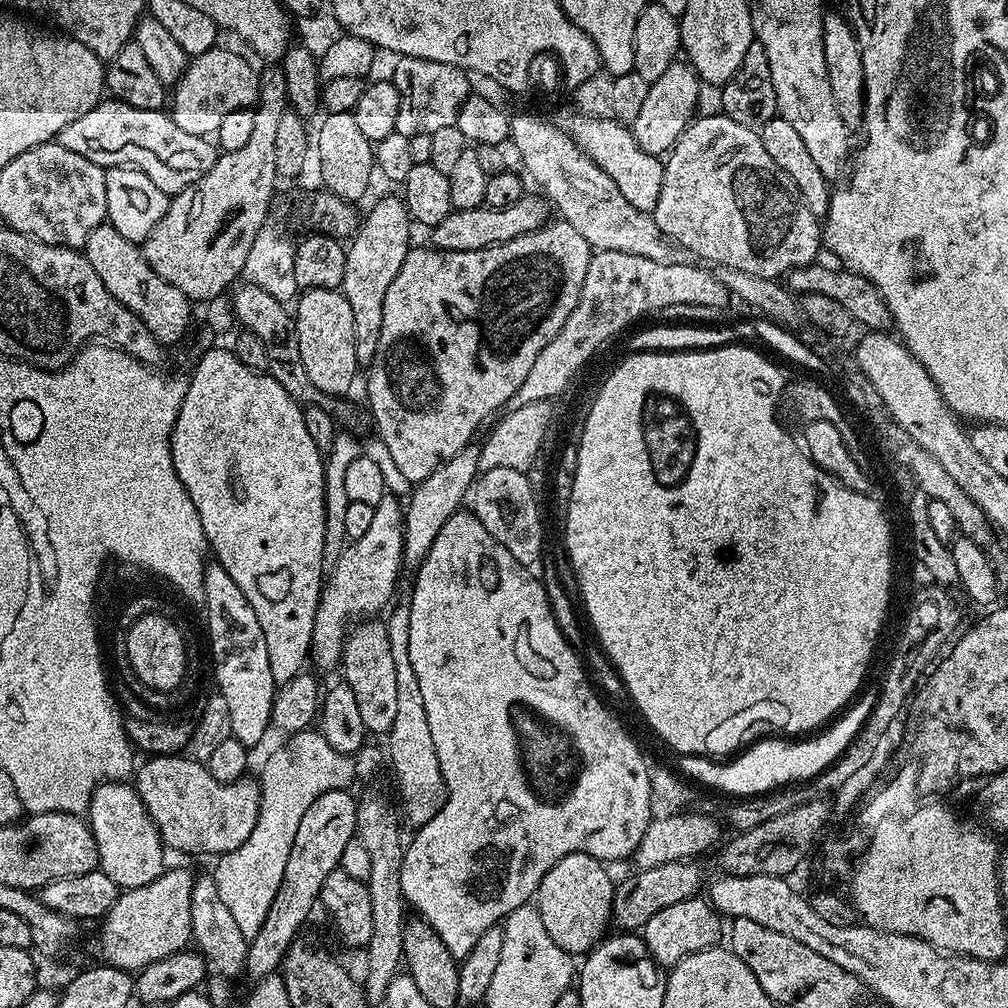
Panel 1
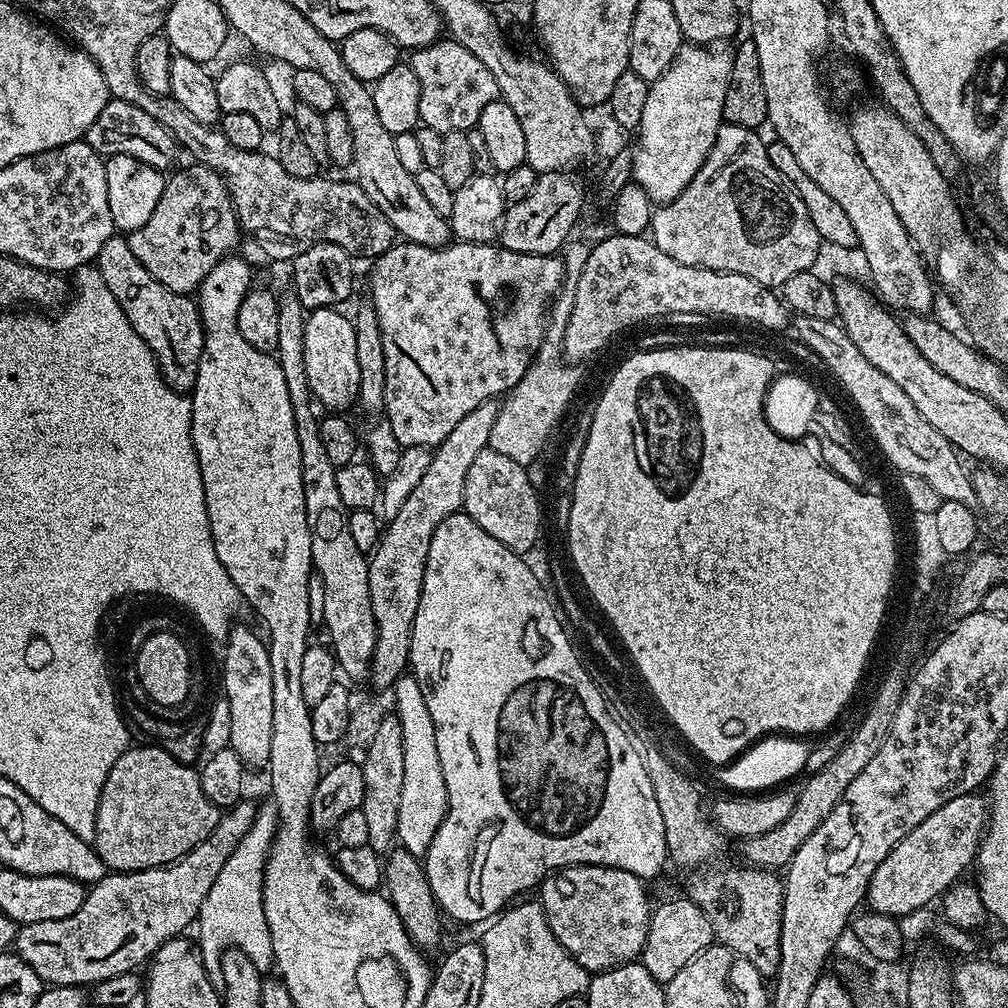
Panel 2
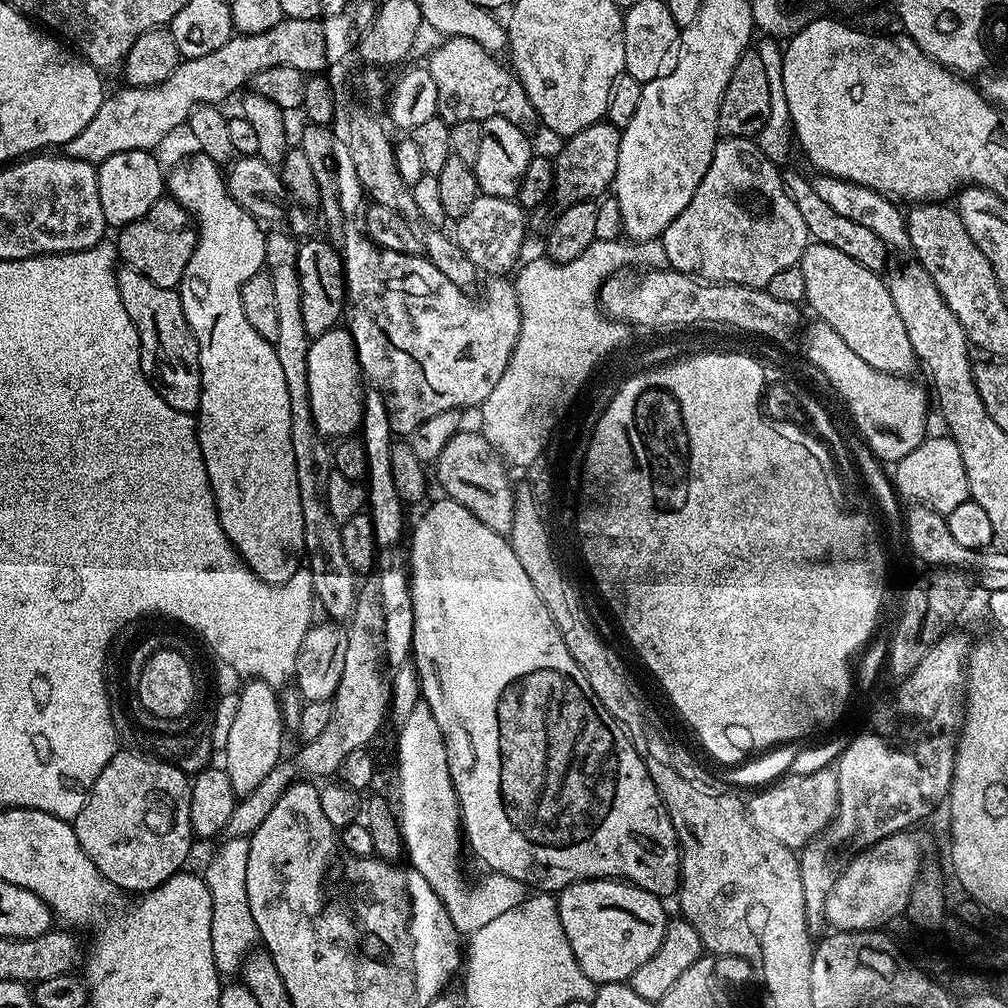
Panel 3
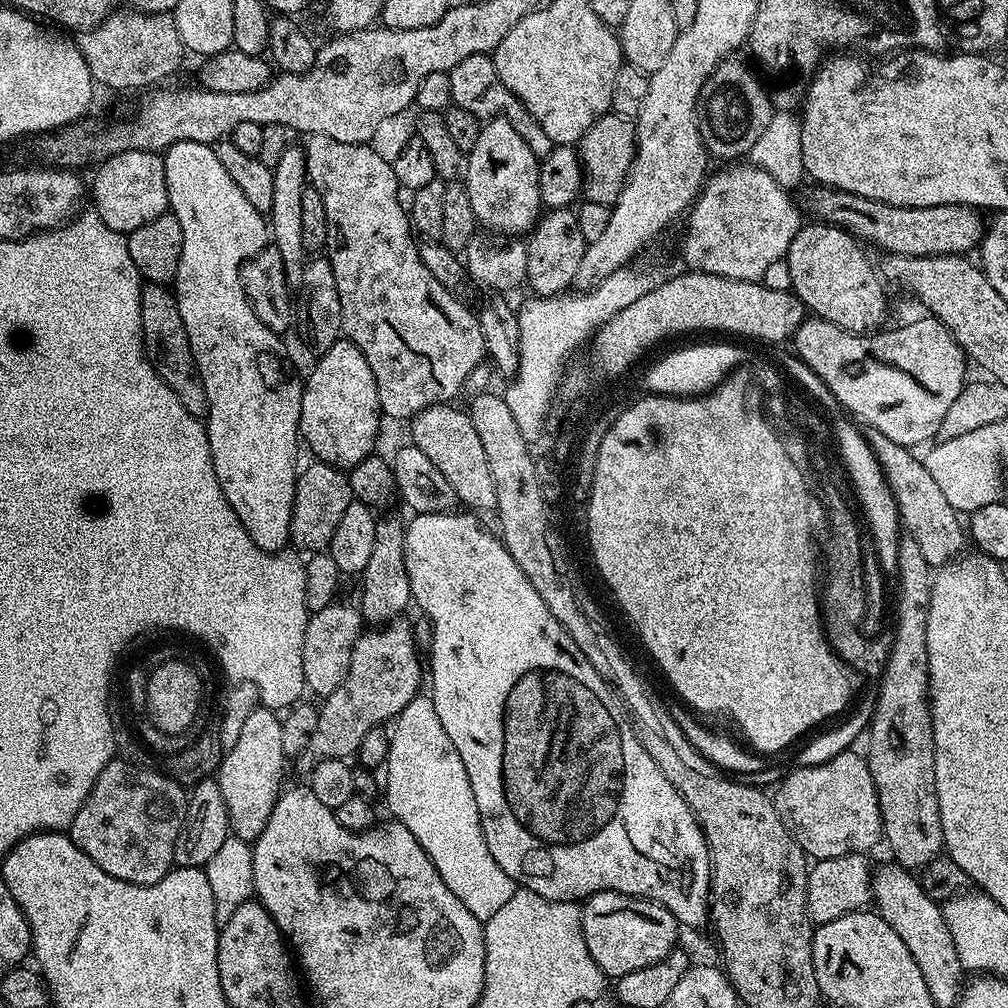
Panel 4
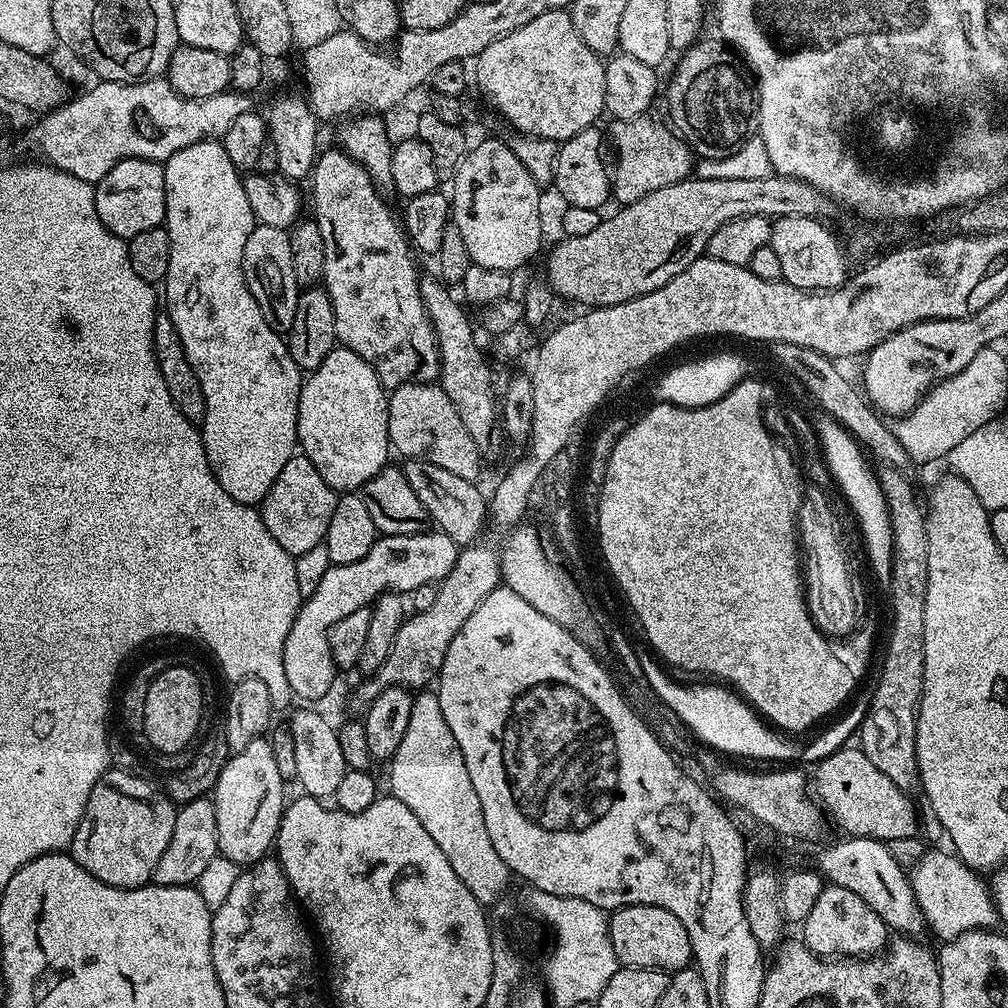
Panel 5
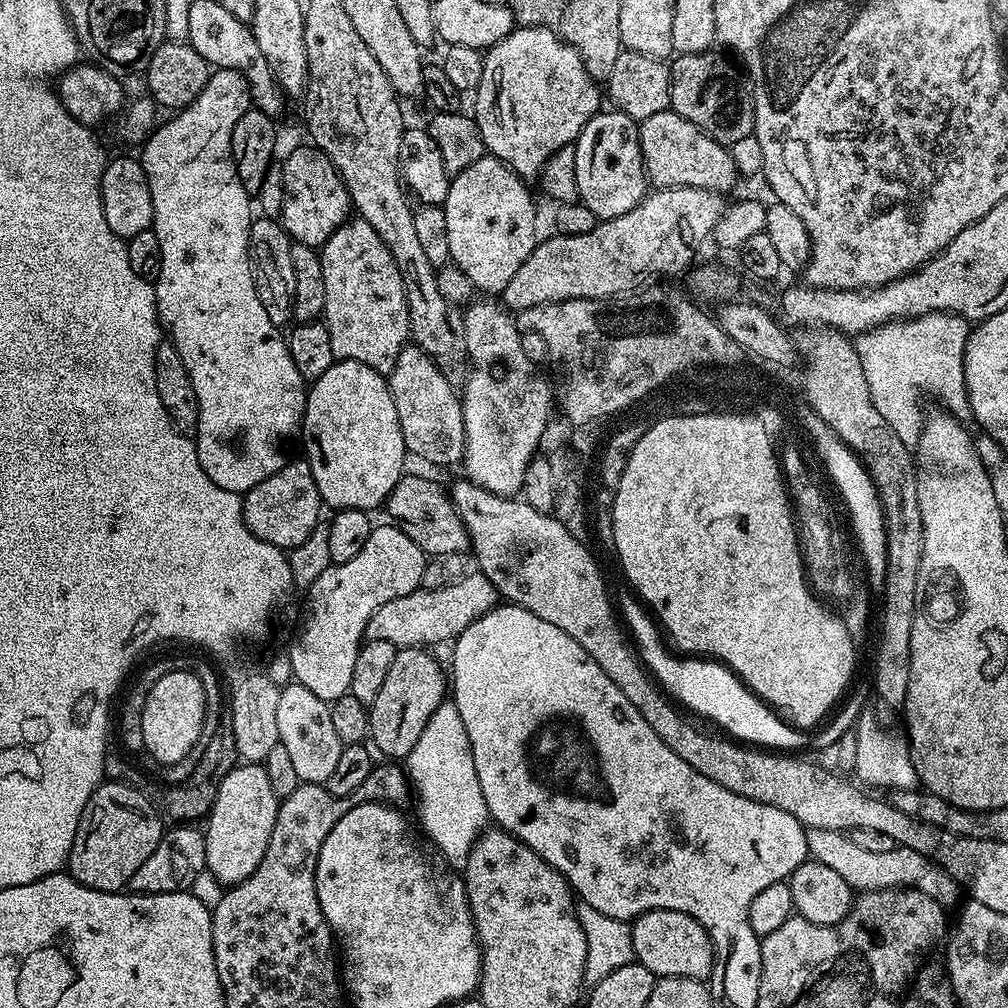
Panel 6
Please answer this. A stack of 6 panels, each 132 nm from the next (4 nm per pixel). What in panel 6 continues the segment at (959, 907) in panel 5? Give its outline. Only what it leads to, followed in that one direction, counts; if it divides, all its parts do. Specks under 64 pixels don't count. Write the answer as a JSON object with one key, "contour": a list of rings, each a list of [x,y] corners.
{"contour":[[[810,828],[806,830],[806,834],[809,855],[830,867],[830,870],[837,871],[857,891],[913,887],[945,906],[951,906],[958,898],[959,883],[928,856],[915,853],[909,847],[897,846],[885,853],[871,853],[870,850],[855,845],[852,838],[844,832]]]}

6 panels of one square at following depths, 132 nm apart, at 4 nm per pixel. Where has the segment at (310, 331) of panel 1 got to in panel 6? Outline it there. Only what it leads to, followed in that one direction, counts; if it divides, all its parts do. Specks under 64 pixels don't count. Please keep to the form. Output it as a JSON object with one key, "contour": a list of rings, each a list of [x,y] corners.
{"contour":[[[336,360],[330,366],[330,370],[326,370],[326,374],[322,374],[317,380],[311,381],[310,387],[306,392],[304,402],[304,419],[302,421],[302,437],[304,436],[304,452],[303,455],[310,466],[310,474],[314,474],[314,486],[318,486],[318,494],[321,501],[325,505],[328,504],[332,510],[341,508],[363,508],[365,510],[373,510],[385,503],[388,495],[394,490],[394,486],[400,481],[401,476],[405,475],[404,456],[406,457],[406,449],[404,439],[402,438],[402,426],[398,422],[398,410],[394,410],[394,398],[388,389],[387,379],[381,373],[370,370],[370,366],[366,366],[362,362],[354,362],[353,360]]]}

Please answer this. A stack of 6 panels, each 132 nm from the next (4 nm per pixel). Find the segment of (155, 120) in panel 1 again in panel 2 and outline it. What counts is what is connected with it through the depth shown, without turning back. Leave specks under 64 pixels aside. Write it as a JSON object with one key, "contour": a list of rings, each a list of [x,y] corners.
{"contour":[[[109,99],[108,104],[98,114],[98,118],[88,127],[86,142],[99,156],[133,156],[138,162],[146,162],[146,166],[168,170],[176,160],[178,145],[174,137],[167,132],[146,110],[138,110],[138,106],[130,106],[130,102]]]}

